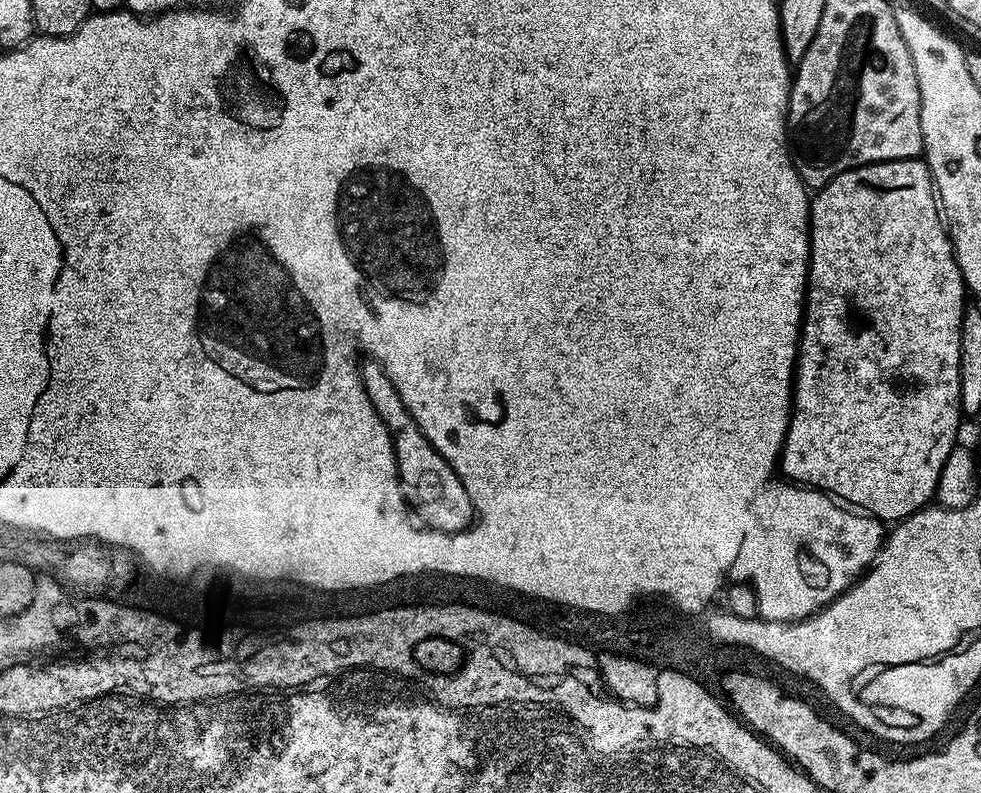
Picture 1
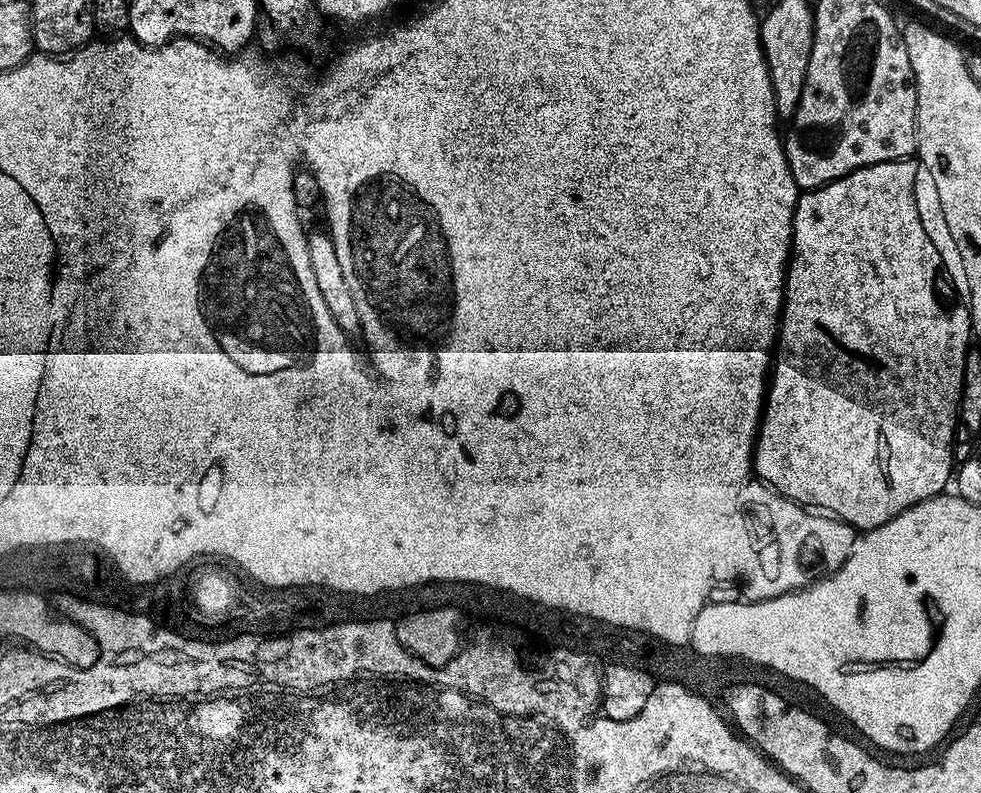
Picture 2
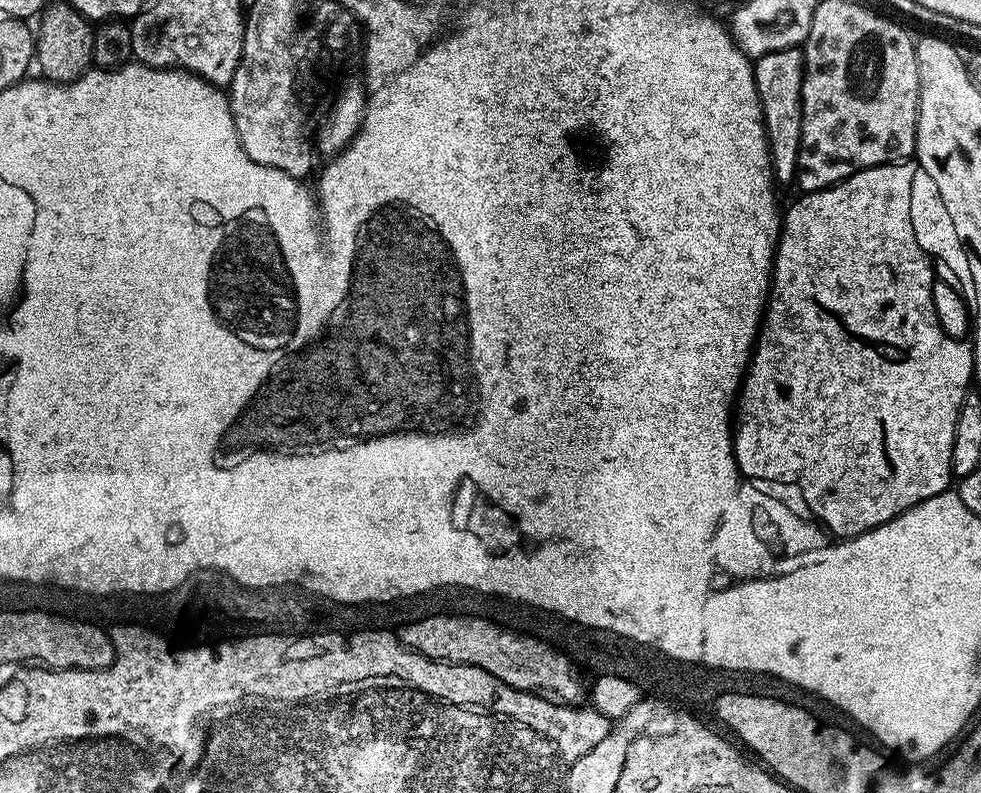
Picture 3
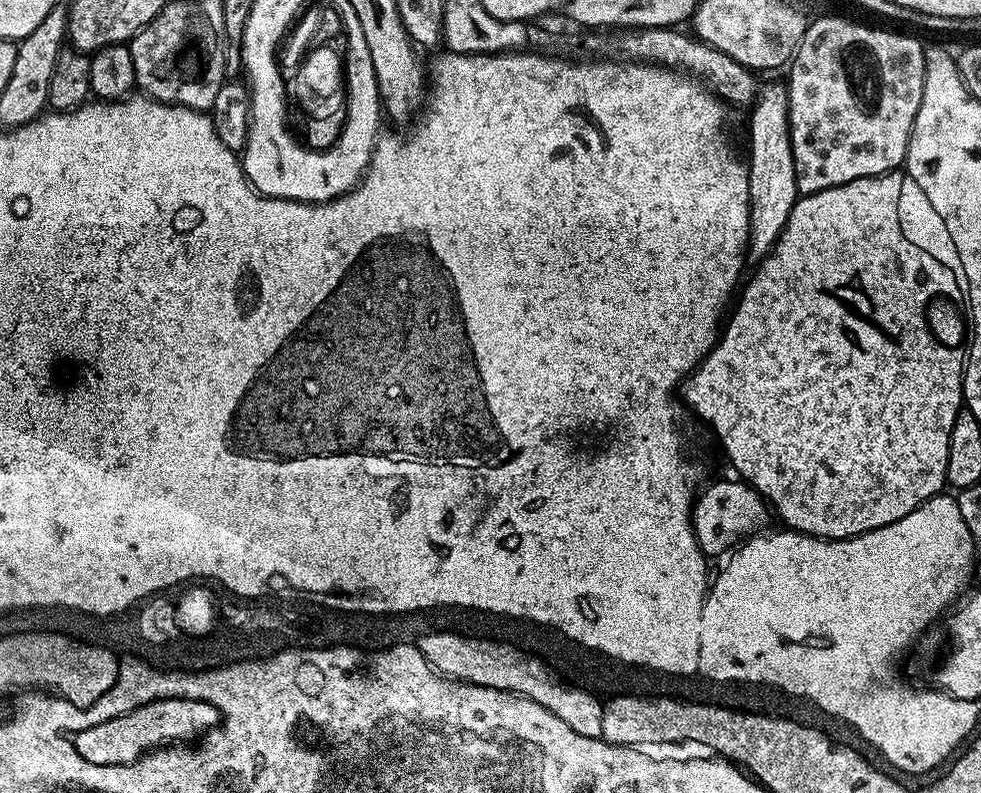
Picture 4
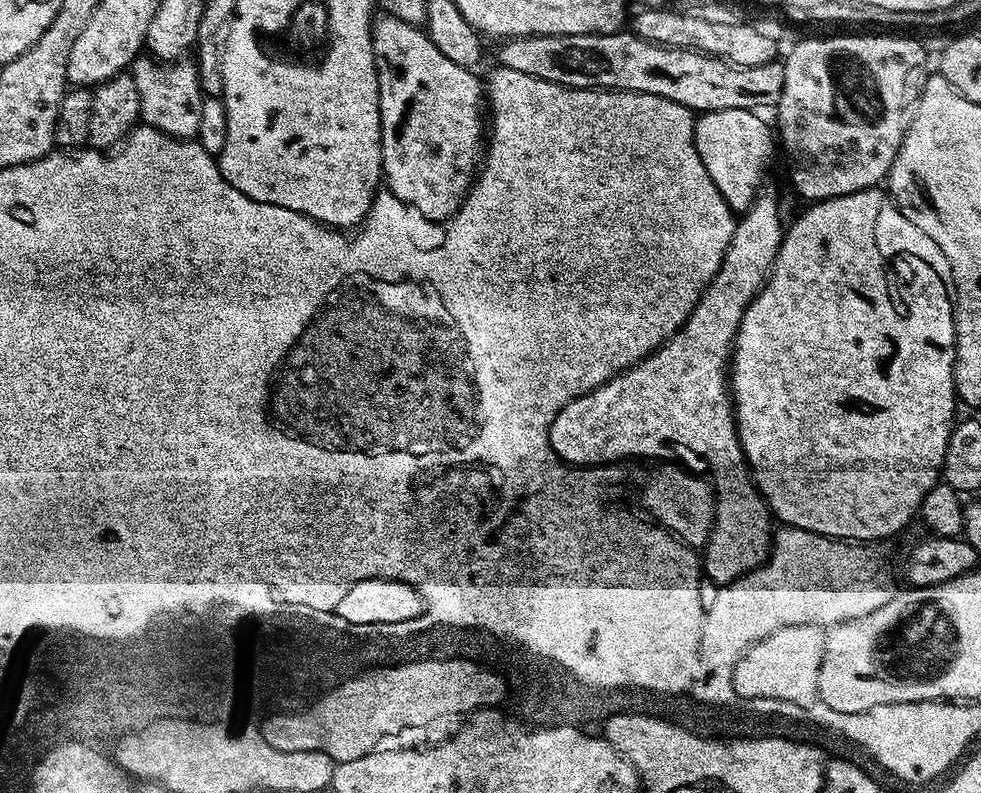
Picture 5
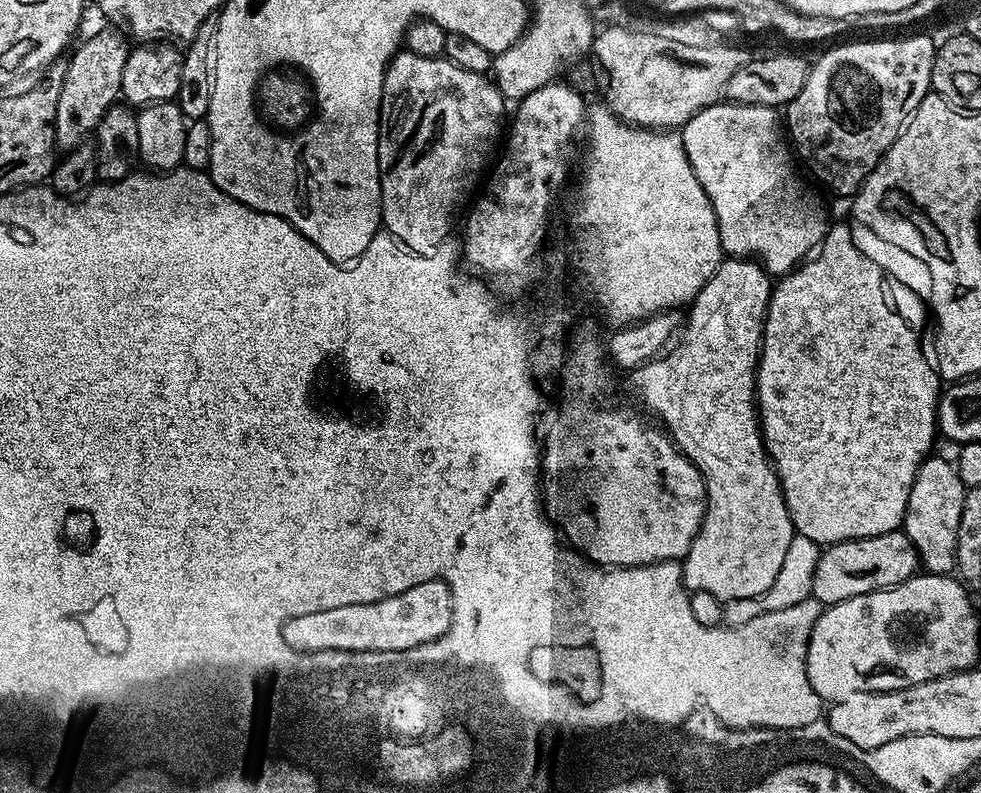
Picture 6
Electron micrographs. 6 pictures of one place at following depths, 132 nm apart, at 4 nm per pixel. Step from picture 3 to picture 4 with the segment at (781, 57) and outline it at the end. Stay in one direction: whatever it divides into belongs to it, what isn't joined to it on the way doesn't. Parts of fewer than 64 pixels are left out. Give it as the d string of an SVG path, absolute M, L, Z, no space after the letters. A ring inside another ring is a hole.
M764 84L759 85L756 102L751 105L748 116L748 193L750 194L750 226L748 227L747 259L759 262L771 252L776 240L782 234L786 222L790 218L790 210L794 210L798 193L794 178L794 150L790 142L790 112L788 110L788 85Z

